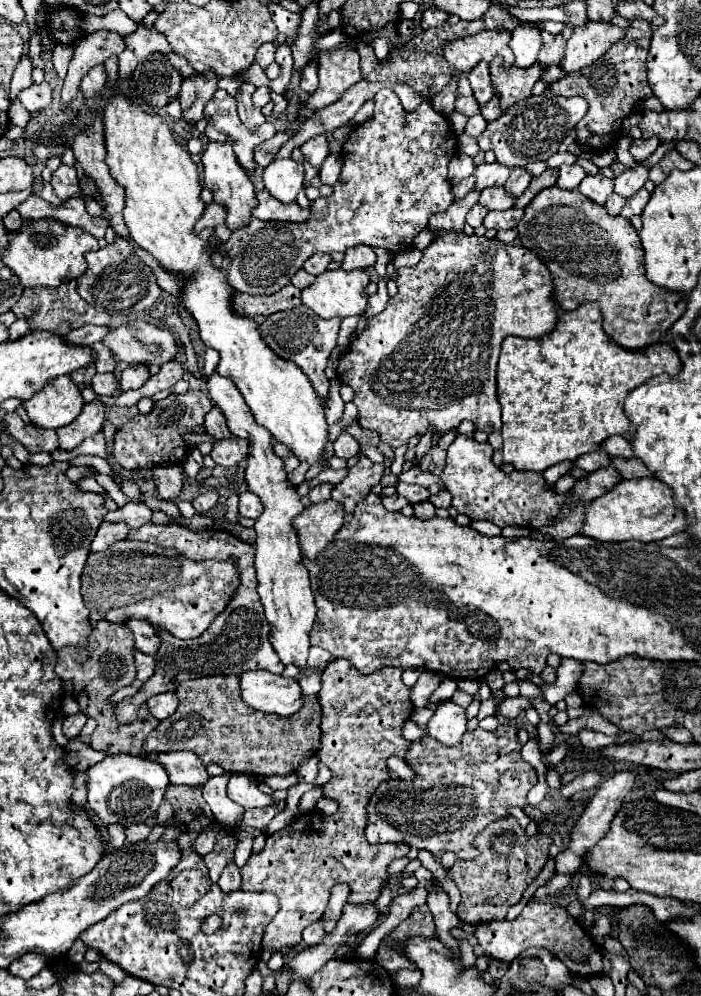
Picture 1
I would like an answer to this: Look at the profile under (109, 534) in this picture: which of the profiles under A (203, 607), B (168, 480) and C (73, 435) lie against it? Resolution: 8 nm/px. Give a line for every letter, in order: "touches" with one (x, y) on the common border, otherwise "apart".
A: touches (108, 547)
B: apart
C: apart

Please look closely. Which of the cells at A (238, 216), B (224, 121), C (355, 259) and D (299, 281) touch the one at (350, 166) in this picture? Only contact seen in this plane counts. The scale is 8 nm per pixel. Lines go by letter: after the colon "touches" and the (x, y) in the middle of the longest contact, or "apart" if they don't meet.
A: touches (242, 226)
B: apart
C: touches (359, 245)
D: touches (294, 274)

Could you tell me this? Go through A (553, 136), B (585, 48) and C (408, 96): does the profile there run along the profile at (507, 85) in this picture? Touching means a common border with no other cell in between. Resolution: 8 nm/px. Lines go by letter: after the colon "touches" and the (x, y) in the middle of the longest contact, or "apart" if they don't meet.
A: touches (517, 102)
B: apart
C: apart

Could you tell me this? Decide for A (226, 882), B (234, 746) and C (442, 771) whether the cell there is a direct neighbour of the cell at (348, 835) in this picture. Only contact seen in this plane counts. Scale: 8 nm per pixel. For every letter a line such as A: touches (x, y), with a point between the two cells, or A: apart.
A: touches (240, 879)
B: touches (320, 722)
C: touches (366, 821)

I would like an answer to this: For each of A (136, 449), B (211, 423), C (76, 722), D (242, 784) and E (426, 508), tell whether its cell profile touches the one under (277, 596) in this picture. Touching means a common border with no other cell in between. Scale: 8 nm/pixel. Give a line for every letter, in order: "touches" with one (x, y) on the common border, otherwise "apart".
A: touches (210, 398)
B: touches (225, 418)
C: apart
D: apart
E: apart

